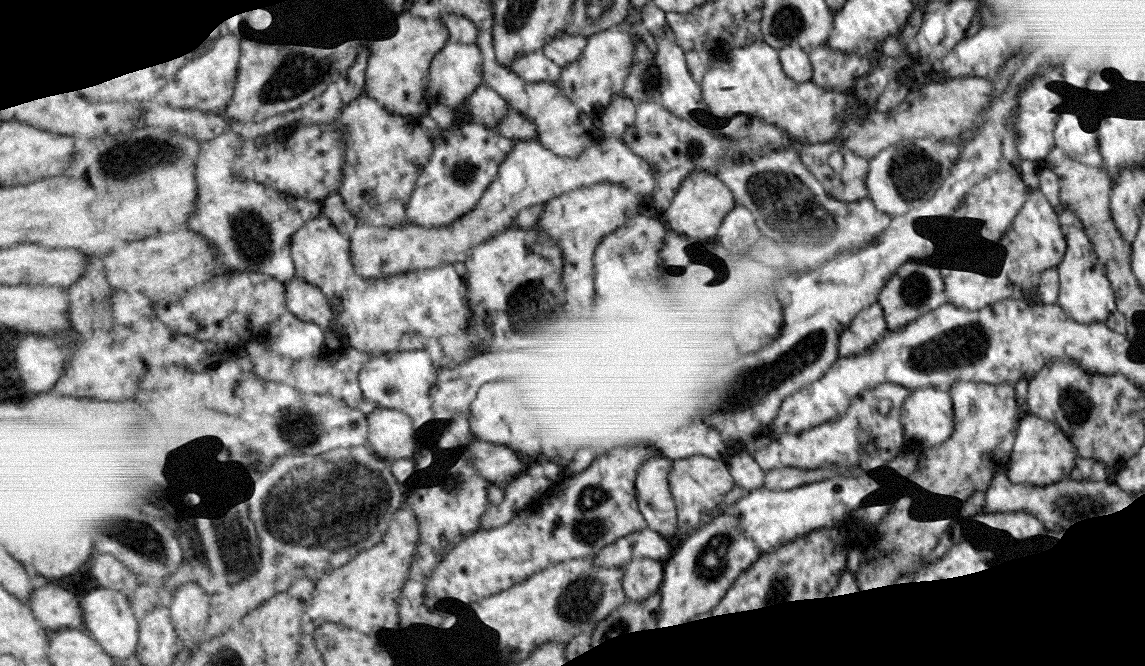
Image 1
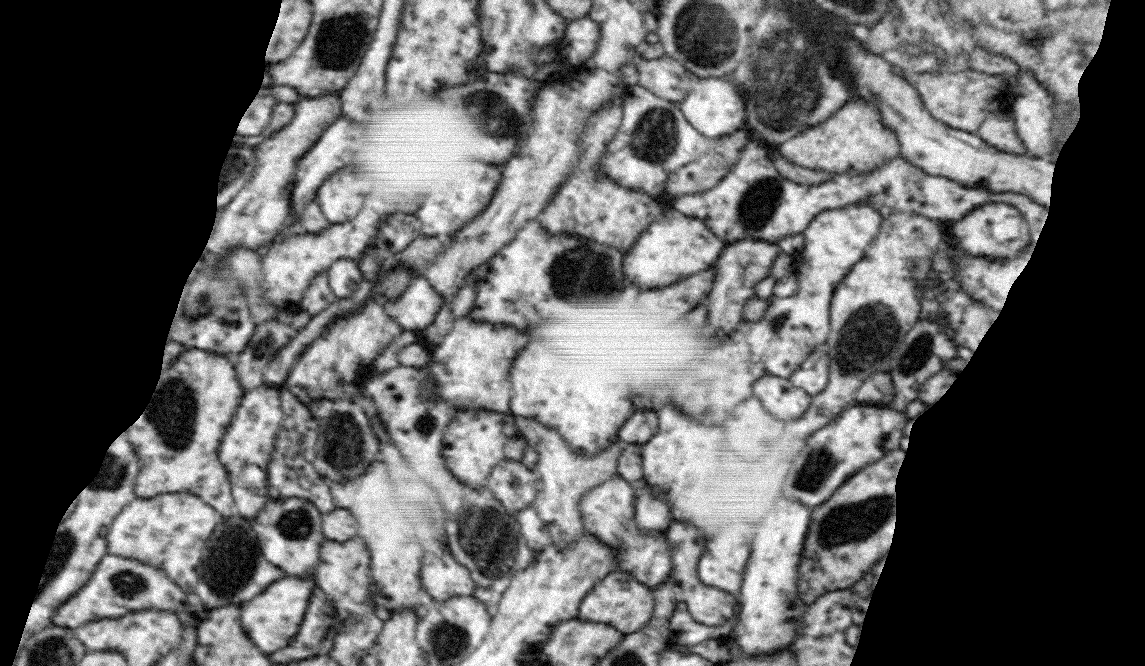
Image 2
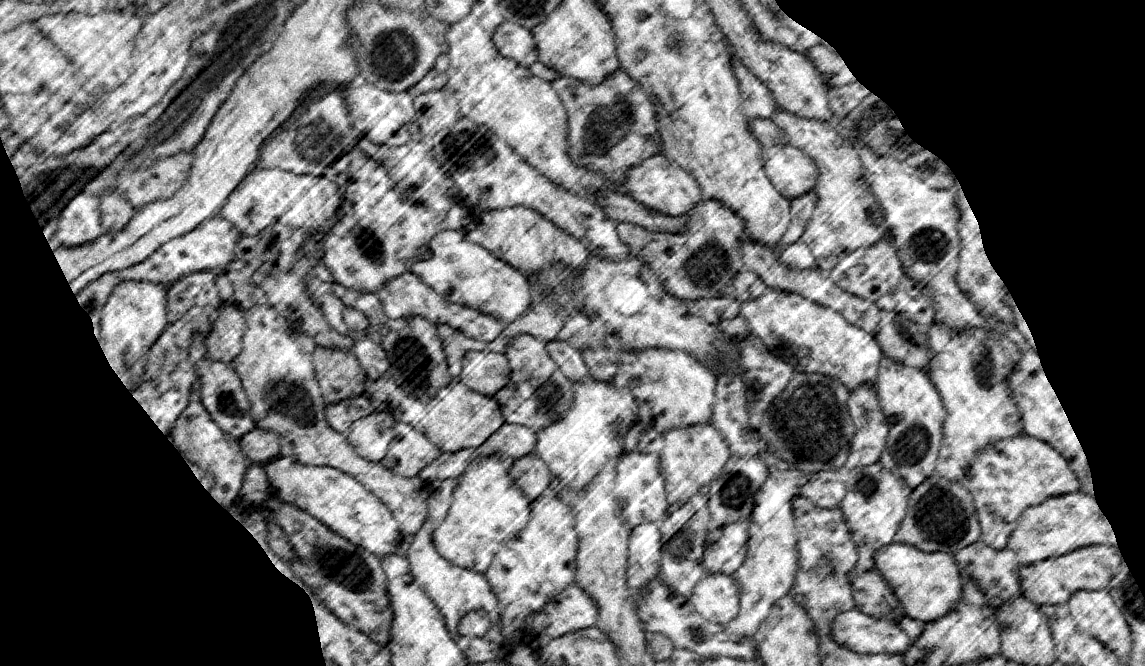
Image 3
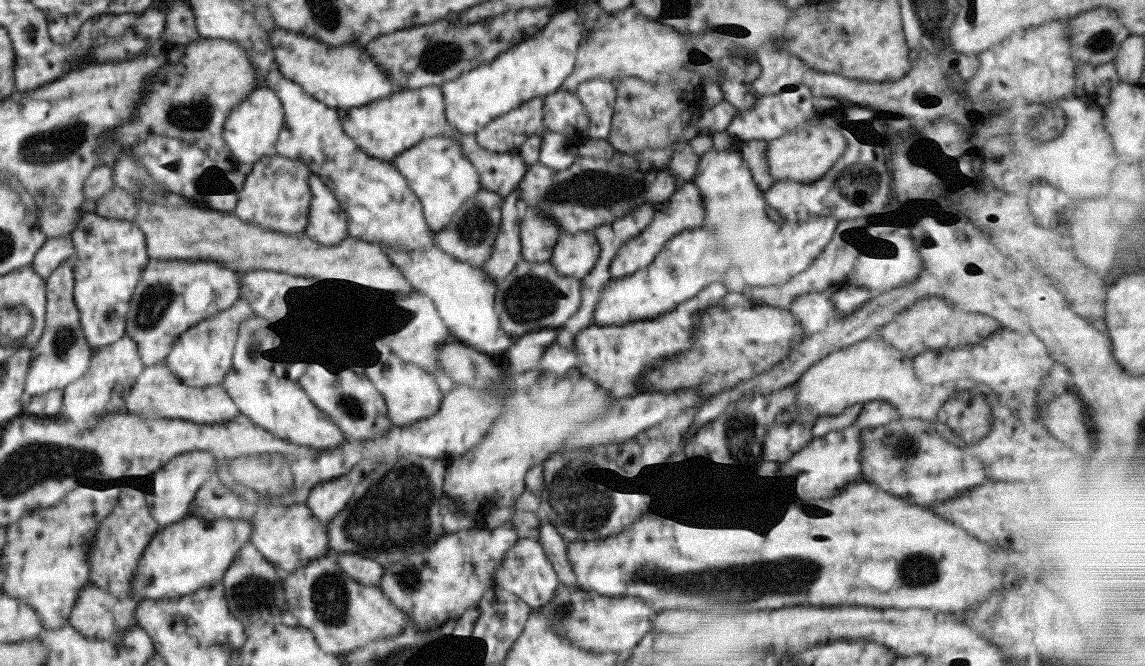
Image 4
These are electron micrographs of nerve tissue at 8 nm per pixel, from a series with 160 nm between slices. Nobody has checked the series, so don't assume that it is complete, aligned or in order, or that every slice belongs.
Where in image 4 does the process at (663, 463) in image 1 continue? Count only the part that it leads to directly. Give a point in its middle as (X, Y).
(563, 112)

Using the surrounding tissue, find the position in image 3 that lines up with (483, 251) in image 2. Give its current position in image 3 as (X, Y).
(648, 239)

